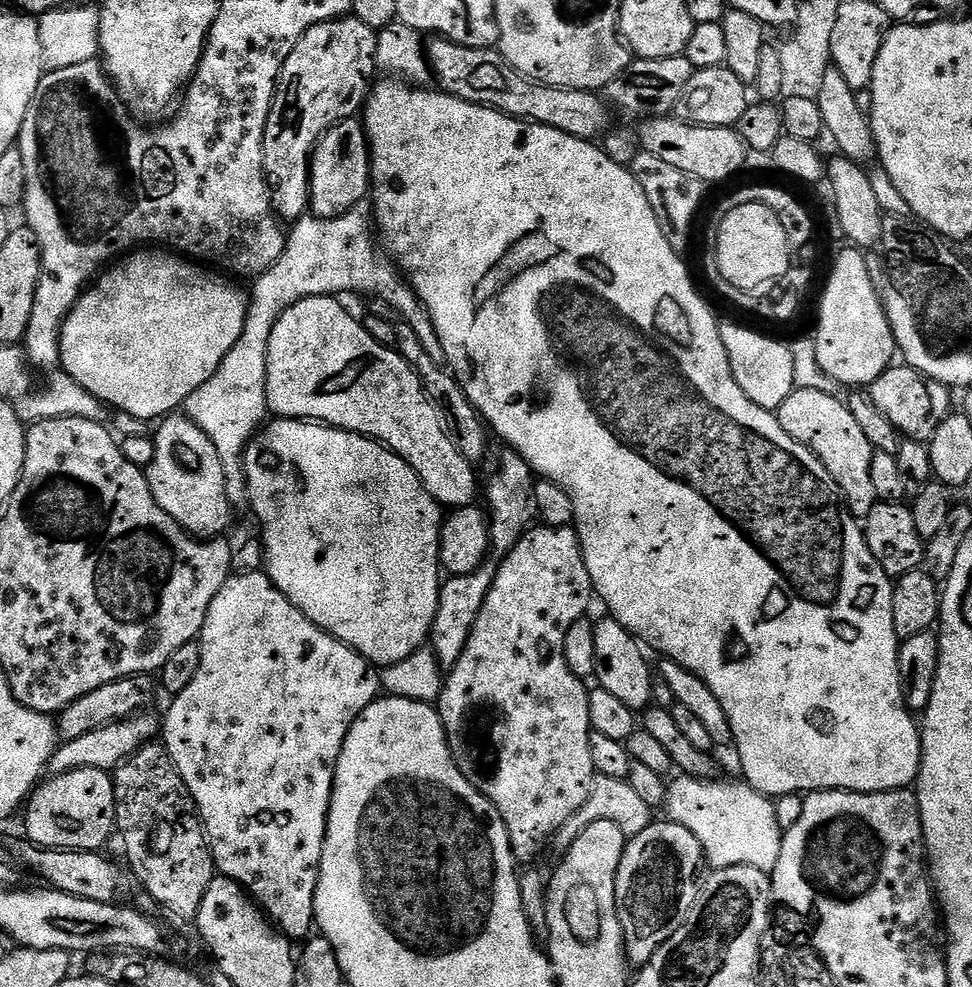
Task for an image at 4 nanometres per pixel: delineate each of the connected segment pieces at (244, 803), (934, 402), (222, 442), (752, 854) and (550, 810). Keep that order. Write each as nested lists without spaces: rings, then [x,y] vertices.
[[[263,571],[242,572],[229,576],[222,590],[218,590],[214,602],[210,602],[210,610],[206,614],[206,622],[200,631],[198,643],[202,650],[202,666],[198,666],[194,682],[190,682],[186,690],[171,697],[172,705],[169,706],[168,713],[162,716],[162,743],[168,749],[168,757],[174,762],[182,782],[188,787],[192,803],[196,805],[217,873],[239,884],[289,941],[307,941],[314,932],[314,894],[324,849],[336,763],[342,754],[346,734],[350,734],[350,726],[354,726],[356,719],[381,695],[380,677],[377,669],[369,664],[365,656],[359,656],[353,648],[335,640],[328,632],[323,632],[318,625],[310,622],[310,618],[306,618],[272,585],[272,579]]]
[[[889,366],[872,384],[867,385],[866,393],[874,405],[893,424],[901,437],[931,441],[938,426],[950,414],[952,404],[949,389],[937,380],[929,380],[918,370],[907,366]]]
[[[357,206],[329,220],[319,220],[311,214],[303,215],[291,225],[278,262],[274,262],[274,266],[266,269],[261,276],[255,277],[251,284],[252,293],[249,291],[246,296],[246,322],[238,342],[230,348],[218,370],[198,391],[190,394],[190,398],[186,398],[182,405],[183,415],[193,420],[204,431],[206,438],[214,442],[214,450],[218,450],[218,458],[222,458],[228,502],[237,513],[247,513],[250,508],[244,452],[252,443],[252,437],[261,431],[265,423],[264,415],[270,412],[266,394],[270,334],[274,334],[278,318],[290,310],[290,306],[311,296],[340,298],[343,292],[377,296],[375,299],[392,307],[399,319],[406,322],[406,326],[414,326],[414,334],[418,334],[422,347],[435,364],[445,363],[442,342],[438,342],[430,314],[395,263],[378,247],[374,216],[367,207]]]
[[[677,775],[676,781],[668,784],[667,819],[678,826],[686,826],[704,851],[704,859],[713,869],[729,868],[730,866],[754,866],[754,870],[771,873],[778,866],[778,854],[782,850],[784,832],[778,826],[776,805],[767,796],[754,790],[747,782],[731,784],[728,780],[713,778],[699,780],[693,776]]]
[[[532,526],[520,537],[518,543],[512,547],[499,561],[496,576],[492,579],[490,590],[482,602],[482,610],[478,610],[478,618],[474,622],[474,630],[470,630],[470,638],[466,642],[466,650],[462,650],[462,658],[447,673],[444,689],[440,692],[438,711],[442,718],[442,726],[446,730],[448,745],[456,765],[471,784],[478,789],[486,799],[498,810],[502,822],[510,834],[510,846],[517,861],[532,860],[540,852],[544,843],[548,844],[564,823],[582,810],[584,804],[590,799],[593,784],[596,783],[597,774],[594,758],[590,754],[590,738],[592,737],[592,723],[590,722],[590,702],[588,701],[589,685],[578,679],[566,666],[566,630],[574,626],[574,622],[585,619],[588,607],[594,604],[594,589],[590,570],[586,570],[584,555],[580,549],[580,541],[576,538],[575,527],[546,528]]]

